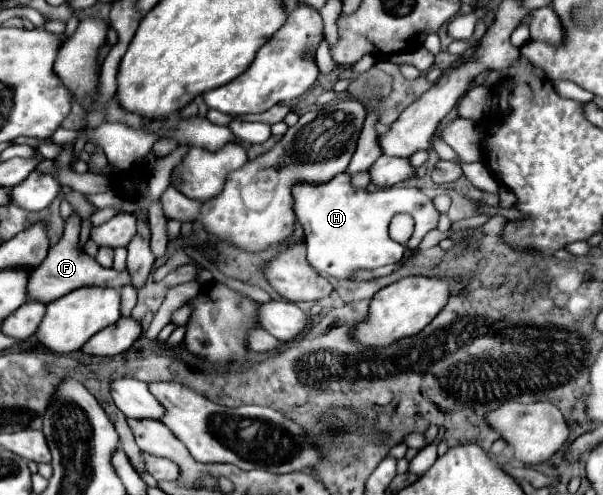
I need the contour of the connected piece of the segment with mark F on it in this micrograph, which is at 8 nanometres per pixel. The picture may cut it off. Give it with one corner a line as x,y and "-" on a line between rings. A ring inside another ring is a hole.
71,213
69,219
65,221
65,233
63,233
61,241
55,247
51,247
45,261
29,273
29,283
27,283
29,299
49,303
49,301
55,301
55,299
67,295
69,291
79,289
79,287
89,287
89,285
95,285
95,287
123,287
123,285
131,283
131,277
129,277
127,269
123,269
123,271
117,271
113,267
105,269
79,247
79,223
81,223
81,217
77,213

